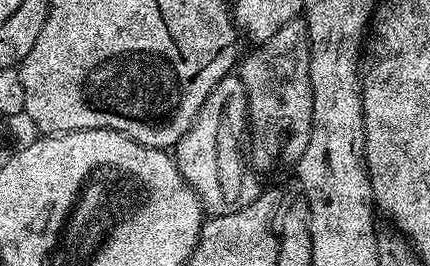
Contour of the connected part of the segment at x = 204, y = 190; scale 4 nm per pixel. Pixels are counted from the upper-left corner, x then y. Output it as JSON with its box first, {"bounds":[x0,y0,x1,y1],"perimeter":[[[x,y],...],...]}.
{"bounds":[174,75,262,217],"perimeter":[[[239,75],[223,76],[214,86],[214,90],[206,98],[202,110],[196,116],[196,121],[186,130],[184,137],[178,141],[174,149],[174,159],[182,178],[196,192],[196,196],[209,217],[222,214],[234,214],[242,210],[242,206],[250,206],[254,198],[262,191],[261,177],[246,163],[245,153],[240,153],[240,135],[245,135],[245,120],[248,114],[247,91]]]}

